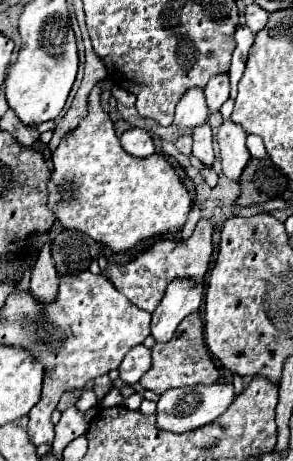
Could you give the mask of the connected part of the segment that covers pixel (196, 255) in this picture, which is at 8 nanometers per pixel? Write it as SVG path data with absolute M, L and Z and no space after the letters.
M201 218L191 234L191 238L183 241L178 236L161 237L155 240L153 246L149 246L145 252L141 252L133 262L129 264L109 264L109 280L113 286L123 292L131 304L135 304L141 310L153 312L157 304L161 302L167 284L177 276L189 276L195 280L201 280L209 268L211 252L213 252L213 222L211 218Z

